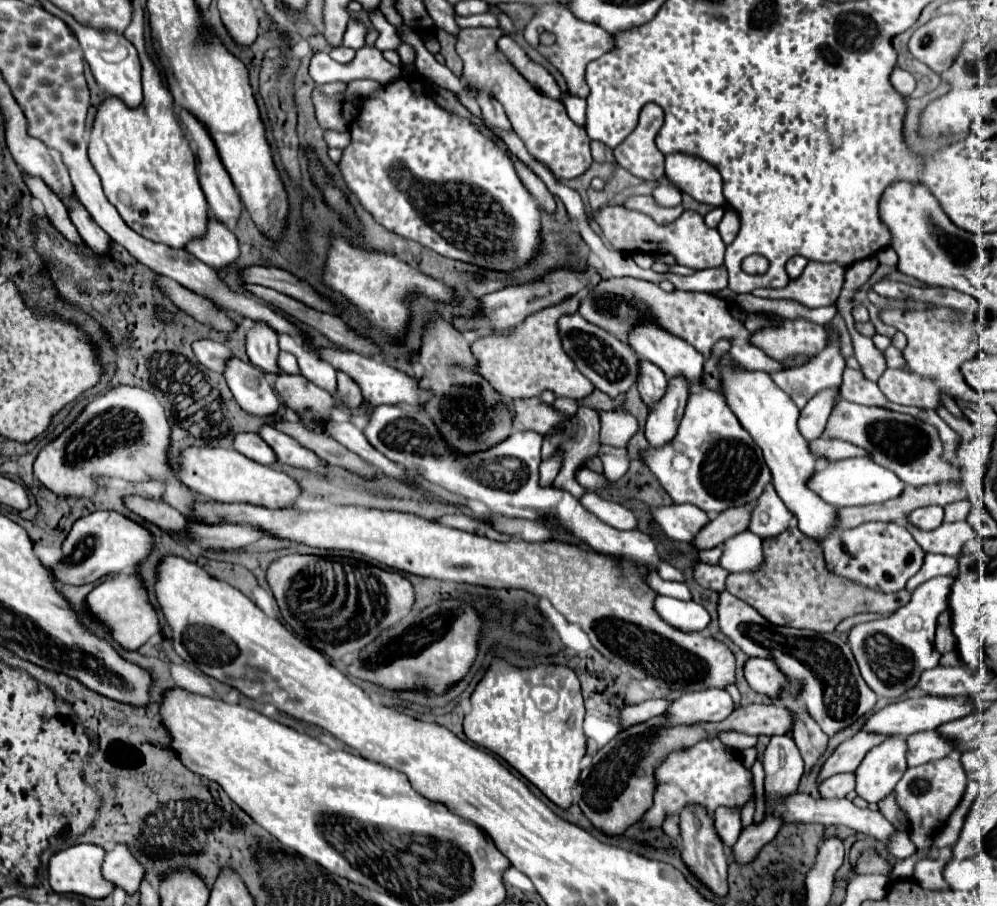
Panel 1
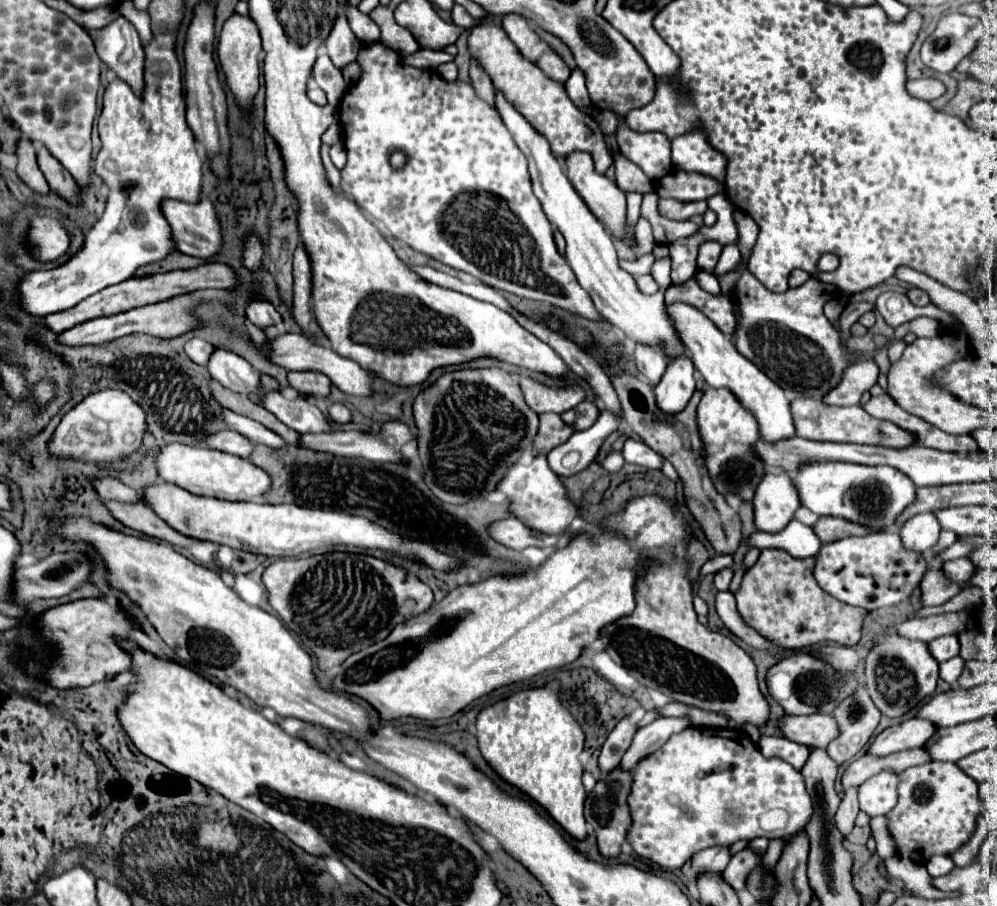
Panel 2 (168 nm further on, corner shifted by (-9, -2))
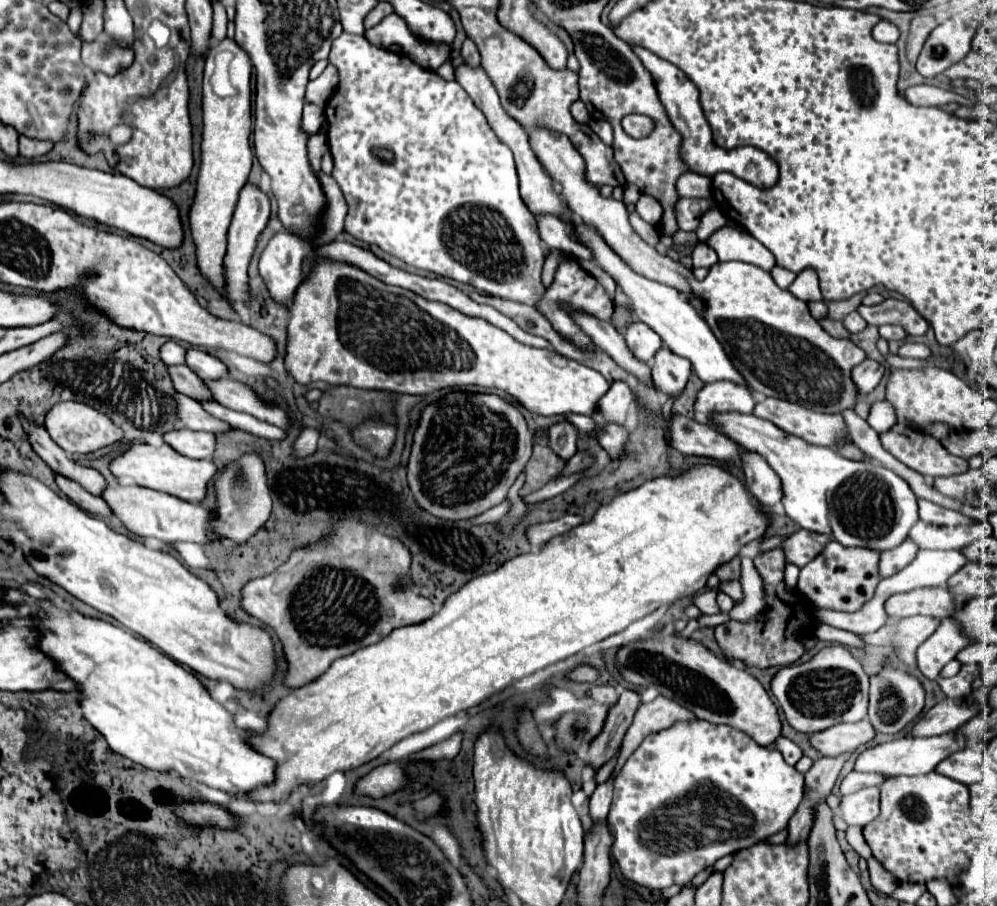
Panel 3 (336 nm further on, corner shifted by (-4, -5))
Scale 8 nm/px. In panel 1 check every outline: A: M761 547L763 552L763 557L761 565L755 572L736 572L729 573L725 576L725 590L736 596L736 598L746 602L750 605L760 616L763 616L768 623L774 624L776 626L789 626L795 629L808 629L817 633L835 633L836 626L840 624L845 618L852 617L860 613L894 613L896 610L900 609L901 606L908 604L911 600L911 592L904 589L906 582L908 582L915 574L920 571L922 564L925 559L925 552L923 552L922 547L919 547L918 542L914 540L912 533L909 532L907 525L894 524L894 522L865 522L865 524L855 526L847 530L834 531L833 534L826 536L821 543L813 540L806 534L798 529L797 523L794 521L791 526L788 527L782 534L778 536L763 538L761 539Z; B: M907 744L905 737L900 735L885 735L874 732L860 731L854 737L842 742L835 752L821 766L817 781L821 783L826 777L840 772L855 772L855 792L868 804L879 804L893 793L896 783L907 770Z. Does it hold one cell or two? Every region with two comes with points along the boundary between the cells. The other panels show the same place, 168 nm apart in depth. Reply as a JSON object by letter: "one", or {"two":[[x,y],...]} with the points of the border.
{"A":{"two":[[820,543],[824,567],[831,574],[883,593],[904,590]]},"B":{"two":[[889,735],[861,760],[855,771]]}}

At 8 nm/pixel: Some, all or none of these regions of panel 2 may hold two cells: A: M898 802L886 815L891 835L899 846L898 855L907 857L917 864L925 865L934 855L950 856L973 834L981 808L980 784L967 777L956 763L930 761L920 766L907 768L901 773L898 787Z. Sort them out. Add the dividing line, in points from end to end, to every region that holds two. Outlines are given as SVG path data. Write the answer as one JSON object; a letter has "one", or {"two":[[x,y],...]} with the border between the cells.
{"A":"one"}

